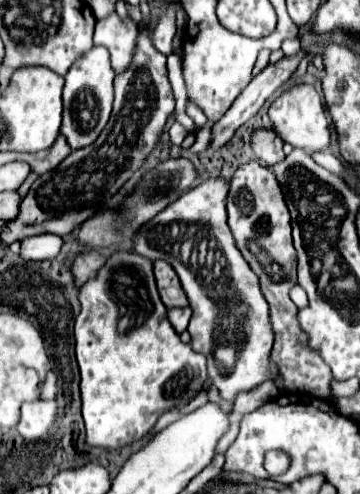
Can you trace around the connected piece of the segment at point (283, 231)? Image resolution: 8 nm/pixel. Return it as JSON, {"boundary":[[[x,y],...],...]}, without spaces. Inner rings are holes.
{"boundary":[[[259,162],[243,164],[231,178],[227,212],[229,228],[233,232],[237,248],[251,266],[251,270],[259,276],[263,296],[271,308],[271,324],[275,332],[271,362],[279,368],[279,378],[275,382],[283,384],[287,392],[303,392],[317,398],[331,398],[331,370],[323,362],[319,352],[309,346],[309,336],[301,330],[297,320],[299,308],[289,298],[289,290],[297,282],[297,254],[291,240],[291,214],[273,170]]]}

